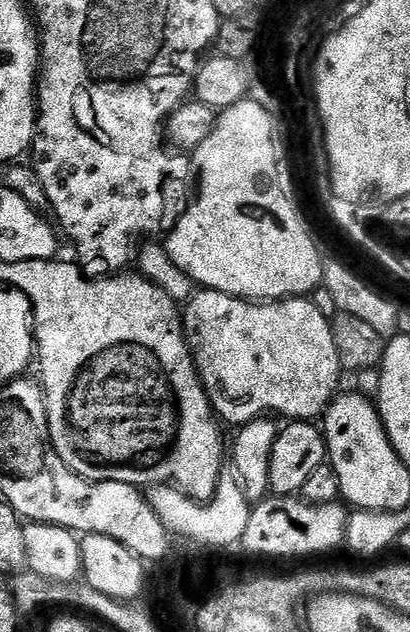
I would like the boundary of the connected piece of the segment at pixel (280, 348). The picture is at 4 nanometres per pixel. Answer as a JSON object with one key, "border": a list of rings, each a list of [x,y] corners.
{"border":[[[200,288],[192,292],[191,300],[186,302],[185,308],[181,313],[183,319],[183,331],[187,339],[187,345],[191,349],[191,358],[195,361],[195,369],[199,373],[199,380],[203,383],[203,390],[207,393],[207,398],[211,401],[211,407],[224,422],[242,427],[249,421],[255,421],[264,415],[276,415],[287,417],[283,419],[294,419],[297,421],[311,421],[318,418],[326,410],[336,396],[335,388],[339,385],[339,366],[336,344],[331,330],[332,322],[307,297],[289,297],[281,301],[269,301],[266,303],[252,303],[243,300],[242,297],[225,295],[221,291]]]}

